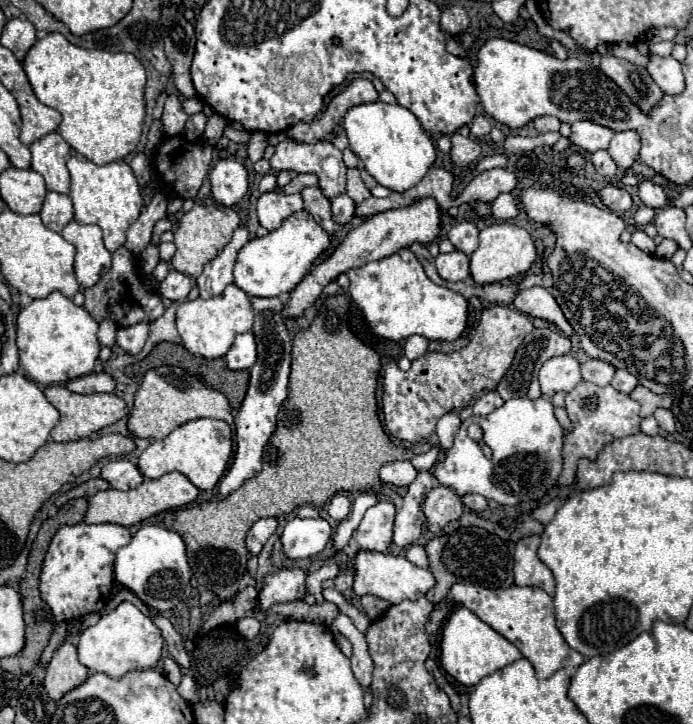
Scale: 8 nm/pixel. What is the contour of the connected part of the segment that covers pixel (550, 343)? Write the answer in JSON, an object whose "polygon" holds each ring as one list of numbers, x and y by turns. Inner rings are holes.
{"polygon":[[534,328,524,340,522,344,518,346,518,352,516,352,516,358,512,362,512,366,508,368,508,372,504,374,504,378,500,380,496,392,504,398,504,400,510,400,510,398,520,398,520,396,526,396,530,400,536,400,542,396,540,392,540,386,538,386,538,370,540,366,550,360,552,356,562,356,562,354,568,354,572,348,572,342,568,336,564,336,562,332,556,332,556,330,550,330,550,328]]}

